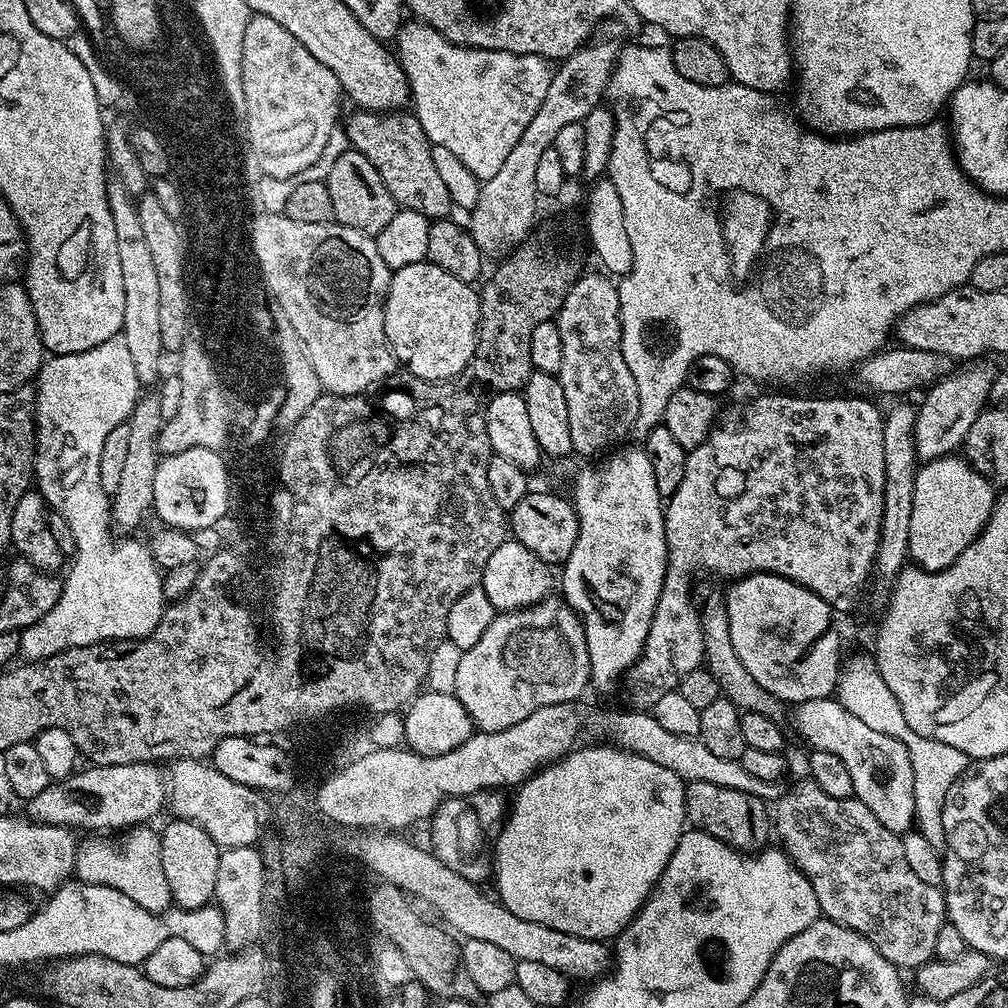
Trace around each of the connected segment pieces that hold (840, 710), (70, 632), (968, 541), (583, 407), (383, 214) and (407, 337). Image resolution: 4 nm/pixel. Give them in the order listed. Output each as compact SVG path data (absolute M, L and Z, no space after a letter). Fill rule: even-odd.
M829 698L827 700L811 700L795 705L796 728L807 746L812 750L826 750L826 754L834 754L846 766L850 774L850 782L854 782L854 797L886 826L886 830L897 834L904 834L916 823L916 811L914 810L914 770L910 762L910 754L906 746L896 737L884 734L879 730L866 726L859 717L858 711L849 705L841 703L839 699Z
M119 334L112 338L106 338L106 342L102 342L97 348L91 348L85 352L71 352L65 356L49 355L44 363L41 364L39 373L34 381L36 389L36 443L38 445L34 484L40 495L43 496L44 503L48 505L49 509L62 514L66 518L66 523L70 526L70 534L74 534L74 542L76 543L74 559L76 561L73 562L72 569L68 572L68 577L66 575L63 577L62 591L58 602L54 606L54 610L50 610L50 614L46 614L41 620L34 622L34 626L25 628L20 632L20 656L28 662L45 660L62 650L70 650L78 646L103 644L106 640L137 640L143 636L149 636L154 630L154 626L158 626L158 622L162 618L166 607L162 572L156 560L152 557L149 545L147 543L139 544L138 541L132 540L136 538L120 538L124 540L118 541L117 544L112 544L114 525L112 523L110 497L102 490L102 482L98 482L98 461L102 458L102 445L106 442L107 436L110 435L110 430L114 430L114 426L127 421L128 414L134 410L136 401L142 392L142 385L138 382L138 374L134 374L134 361L128 357L126 349L126 338L123 334Z
M953 454L939 456L936 460L921 463L916 469L916 481L914 482L913 510L910 515L910 532L908 557L915 567L925 568L927 572L937 572L948 568L960 557L962 550L970 546L980 536L981 530L986 526L992 509L996 506L998 497L997 489L982 474L970 467L963 455ZM956 472L964 472L964 489L960 492L960 512L948 512L956 504L956 496L952 493L951 484L956 480ZM924 479L933 480L940 488L924 488Z
M596 272L589 276L581 275L573 282L572 289L554 317L558 334L562 334L562 366L558 375L566 394L572 451L577 457L592 456L588 458L599 457L616 446L611 444L618 443L627 432L629 435L635 429L638 418L638 386L634 386L634 374L630 374L630 366L626 366L626 358L622 358L620 349L618 287L607 275Z
M354 150L347 151L342 153L329 166L328 176L326 175L326 183L330 190L330 202L334 205L334 221L342 226L350 226L354 230L364 232L374 238L389 224L390 218L394 218L398 205L396 199L390 194L390 190L386 190L386 182L382 182L382 177L378 175L378 170L374 170L374 166L370 166L370 158L366 158Z
M430 263L395 269L384 298L384 333L397 361L420 380L439 382L456 376L476 349L480 297L473 285Z

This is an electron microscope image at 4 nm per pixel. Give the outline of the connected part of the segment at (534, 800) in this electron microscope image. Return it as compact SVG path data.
M600 746L604 748L577 747L568 755L557 760L528 777L523 784L515 789L518 796L512 804L512 813L503 821L504 829L496 840L496 856L494 852L494 880L500 903L507 906L510 914L518 914L518 918L526 918L530 922L542 922L542 926L550 926L554 930L562 930L562 934L574 934L578 938L611 941L620 935L652 895L652 889L660 881L660 875L666 870L670 858L678 846L680 837L686 831L682 821L682 781L678 774L665 772L662 766L651 764L650 758L642 758L638 754L625 752L615 746Z

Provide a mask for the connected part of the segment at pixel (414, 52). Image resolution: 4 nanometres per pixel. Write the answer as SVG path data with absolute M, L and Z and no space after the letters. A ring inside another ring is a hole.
M412 18L401 23L394 41L394 55L400 61L408 79L411 103L416 103L414 114L433 146L447 146L459 158L466 170L480 181L494 178L510 158L510 150L518 146L522 130L530 126L530 118L538 114L546 90L550 90L553 69L543 56L519 56L504 50L468 48L465 44L451 44L438 30Z

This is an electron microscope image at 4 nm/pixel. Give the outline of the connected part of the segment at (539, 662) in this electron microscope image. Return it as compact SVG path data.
M559 595L539 600L528 608L517 612L501 612L486 626L486 634L460 653L458 678L454 678L455 695L470 714L473 725L481 732L506 730L514 722L534 714L542 706L554 706L567 700L576 700L579 692L589 687L592 679L590 670L591 652L586 650L586 634L576 611L565 604Z

